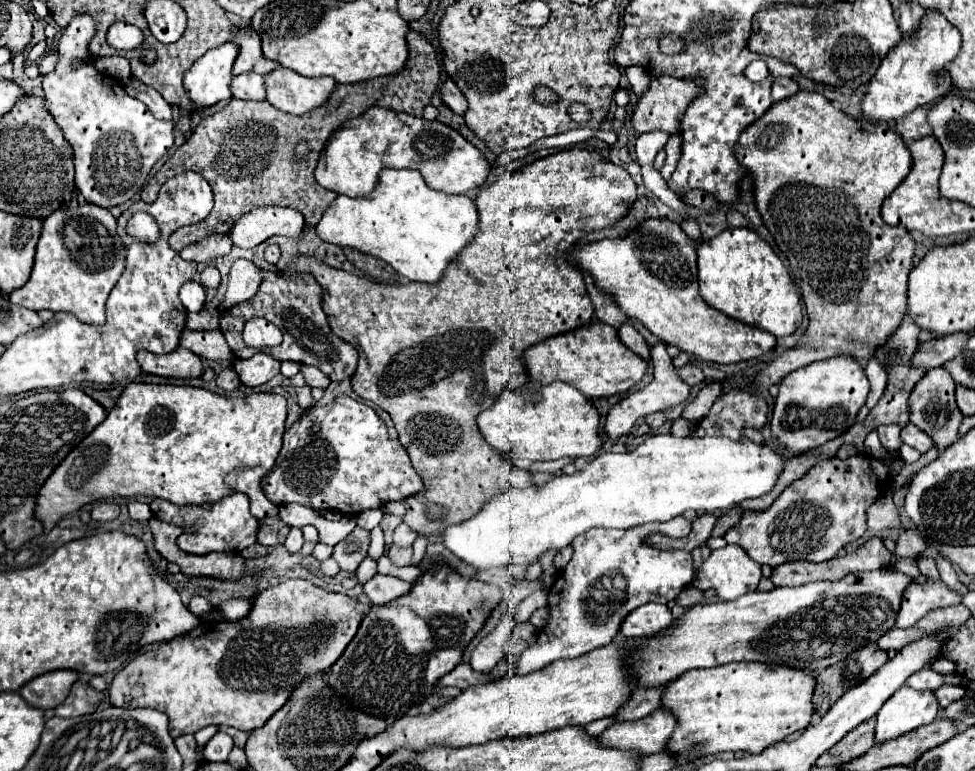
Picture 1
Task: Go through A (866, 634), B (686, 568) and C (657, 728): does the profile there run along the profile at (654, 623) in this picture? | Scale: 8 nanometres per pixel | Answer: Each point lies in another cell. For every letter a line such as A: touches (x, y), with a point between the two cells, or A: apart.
A: touches (664, 630)
B: touches (636, 609)
C: apart

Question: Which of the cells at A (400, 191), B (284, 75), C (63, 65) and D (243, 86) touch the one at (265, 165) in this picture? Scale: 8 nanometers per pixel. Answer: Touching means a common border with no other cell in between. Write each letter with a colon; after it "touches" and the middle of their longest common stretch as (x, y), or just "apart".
A: touches (326, 208)
B: touches (303, 113)
C: touches (142, 186)
D: touches (249, 99)

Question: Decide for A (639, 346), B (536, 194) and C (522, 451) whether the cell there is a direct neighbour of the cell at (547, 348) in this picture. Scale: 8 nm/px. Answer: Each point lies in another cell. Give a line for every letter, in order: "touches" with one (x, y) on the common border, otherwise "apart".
A: touches (630, 348)
B: touches (548, 338)
C: touches (563, 382)

